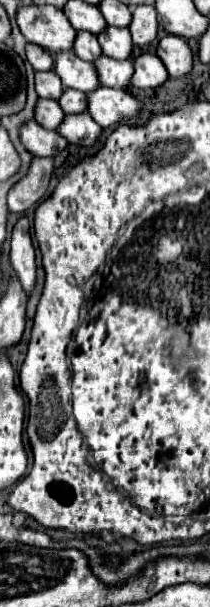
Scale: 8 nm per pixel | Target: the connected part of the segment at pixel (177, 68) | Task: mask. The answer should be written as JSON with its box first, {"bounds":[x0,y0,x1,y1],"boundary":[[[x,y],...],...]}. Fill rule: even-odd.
{"bounds":[156,35,192,79],"boundary":[[[168,35],[160,39],[156,55],[164,61],[172,79],[186,77],[192,71],[192,49],[188,47],[188,41],[182,37]]]}

